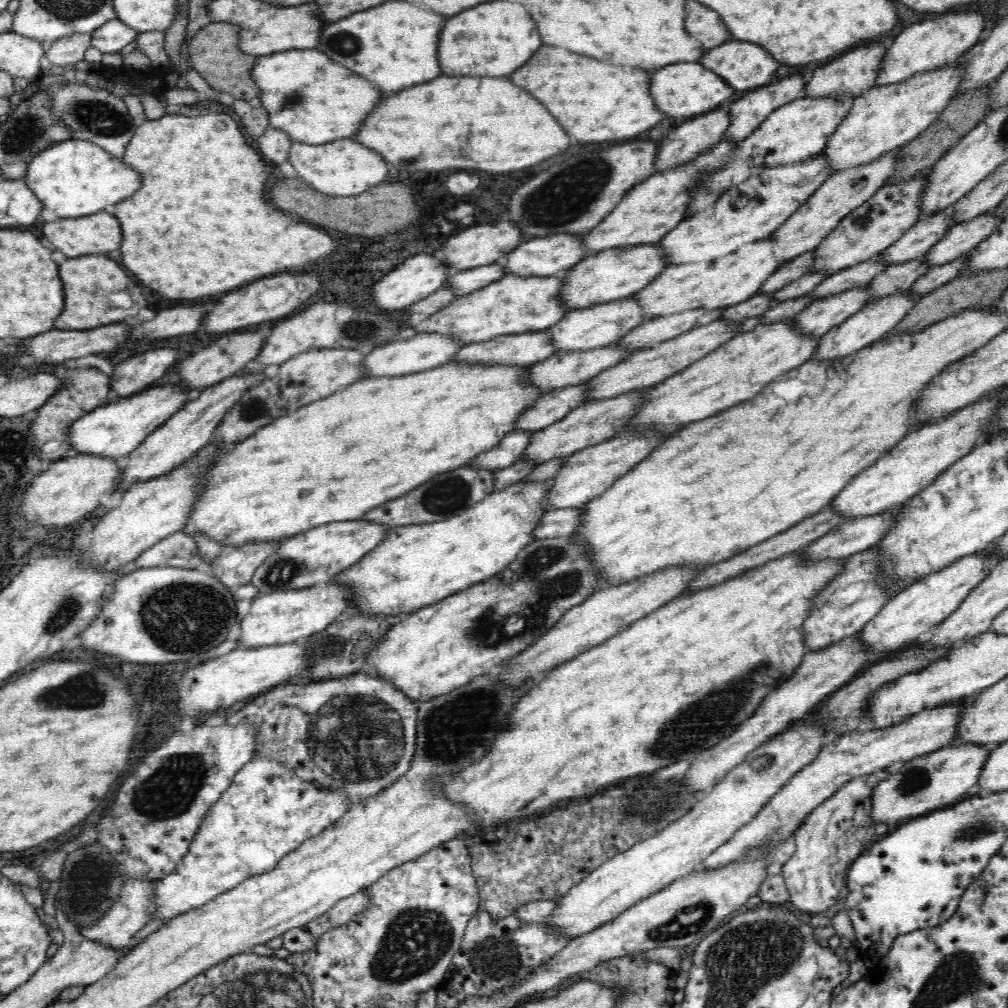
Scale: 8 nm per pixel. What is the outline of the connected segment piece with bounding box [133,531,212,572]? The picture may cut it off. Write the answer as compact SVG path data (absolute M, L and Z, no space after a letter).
M184 531L175 532L153 544L134 561L133 567L141 569L160 565L212 572L211 562L202 561L194 537Z

